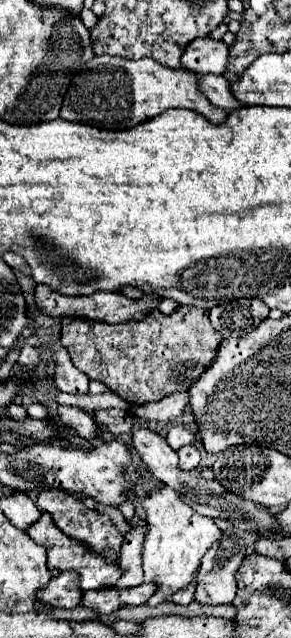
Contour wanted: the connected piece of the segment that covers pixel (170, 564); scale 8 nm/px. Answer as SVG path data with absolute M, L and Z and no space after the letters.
M167 486L151 488L149 496L143 500L143 508L147 512L149 524L143 548L143 572L145 582L157 584L157 590L147 600L147 606L157 606L167 602L175 592L187 588L197 578L201 558L211 548L211 544L221 538L221 530L213 518L197 514L191 506L179 500L173 488Z

